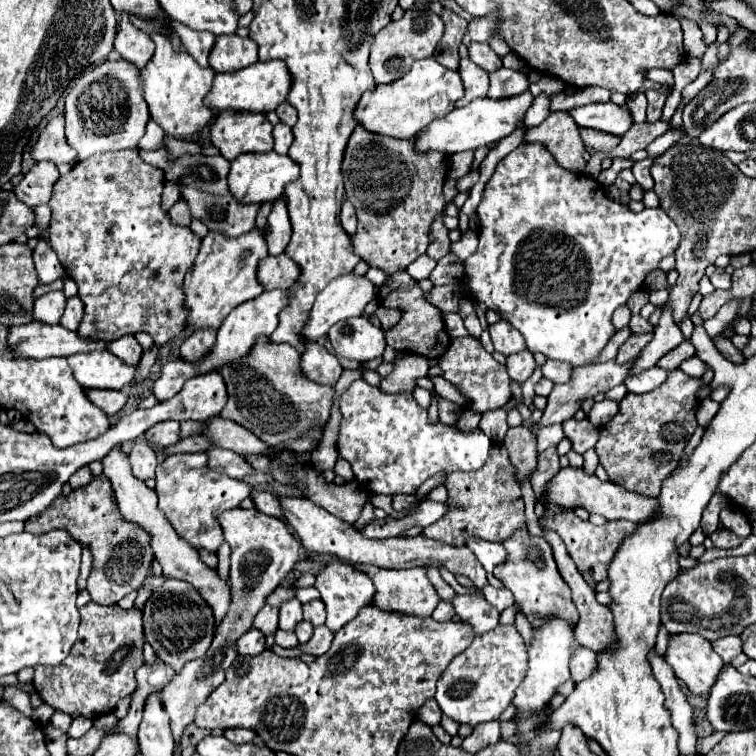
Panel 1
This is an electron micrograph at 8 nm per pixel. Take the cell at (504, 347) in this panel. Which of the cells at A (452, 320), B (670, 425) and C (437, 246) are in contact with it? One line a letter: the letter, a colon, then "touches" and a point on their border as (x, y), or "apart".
A: apart
B: apart
C: apart

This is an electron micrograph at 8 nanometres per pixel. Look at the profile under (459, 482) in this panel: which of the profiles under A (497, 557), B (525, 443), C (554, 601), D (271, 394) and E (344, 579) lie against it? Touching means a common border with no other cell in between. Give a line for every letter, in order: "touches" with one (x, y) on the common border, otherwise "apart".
A: touches (482, 539)
B: touches (511, 464)
C: touches (513, 533)
D: apart
E: apart

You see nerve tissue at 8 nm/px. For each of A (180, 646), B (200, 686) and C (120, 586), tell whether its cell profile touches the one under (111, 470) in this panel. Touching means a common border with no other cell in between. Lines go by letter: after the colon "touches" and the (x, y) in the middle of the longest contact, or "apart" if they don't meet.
A: touches (199, 594)
B: touches (228, 606)
C: touches (137, 526)

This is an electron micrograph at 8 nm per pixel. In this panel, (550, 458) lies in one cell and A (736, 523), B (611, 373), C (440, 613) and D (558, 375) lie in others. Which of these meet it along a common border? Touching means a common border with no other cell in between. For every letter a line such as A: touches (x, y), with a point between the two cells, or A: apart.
A: apart
B: apart
C: apart
D: apart

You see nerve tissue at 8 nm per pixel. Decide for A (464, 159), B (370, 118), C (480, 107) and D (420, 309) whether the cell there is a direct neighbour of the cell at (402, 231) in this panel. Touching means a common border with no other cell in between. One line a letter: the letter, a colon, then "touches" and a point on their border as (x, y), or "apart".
A: touches (448, 167)
B: touches (384, 135)
C: touches (428, 151)
D: touches (396, 272)

